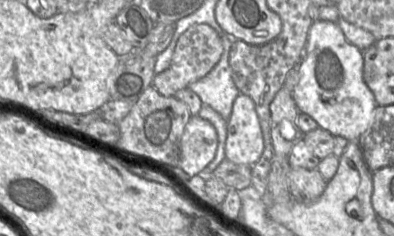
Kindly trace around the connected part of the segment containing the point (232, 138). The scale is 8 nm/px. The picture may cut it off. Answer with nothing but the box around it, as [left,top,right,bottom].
[226,94,264,167]

